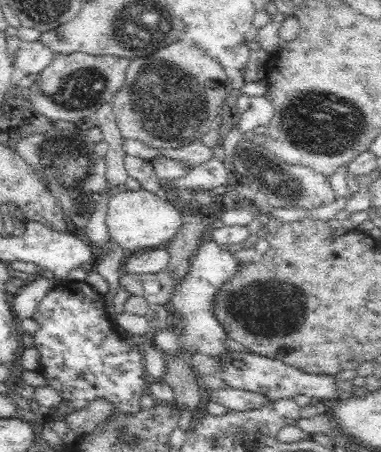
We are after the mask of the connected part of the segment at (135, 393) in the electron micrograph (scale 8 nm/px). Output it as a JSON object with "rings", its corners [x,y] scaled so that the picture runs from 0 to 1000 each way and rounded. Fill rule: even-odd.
{"rings":[[[192,622],[144,635],[102,673],[84,704],[97,710],[89,765],[108,783],[102,823],[118,834],[123,852],[147,863],[163,881],[163,892],[126,912],[144,918],[181,916],[207,903],[223,903],[255,881],[283,885],[307,909],[333,918],[367,909],[367,881],[396,843],[378,819],[375,785],[360,765],[318,759],[304,723],[276,688],[270,655],[228,624]]]}

